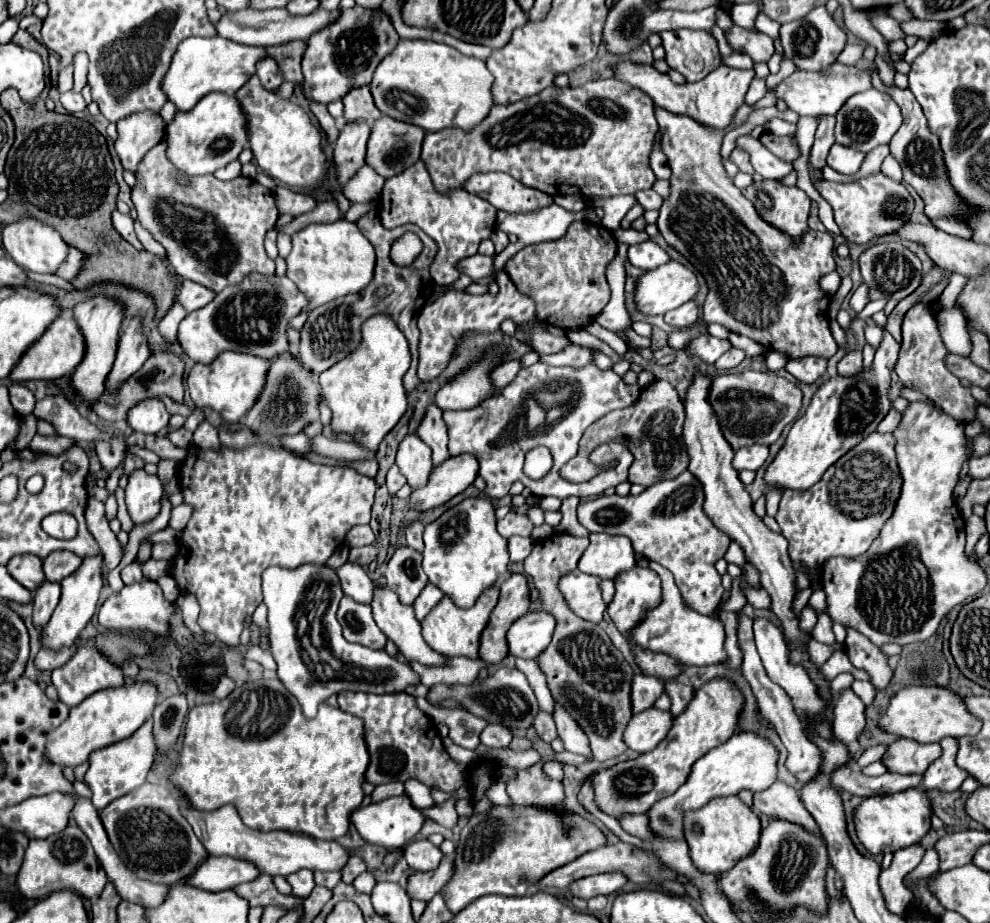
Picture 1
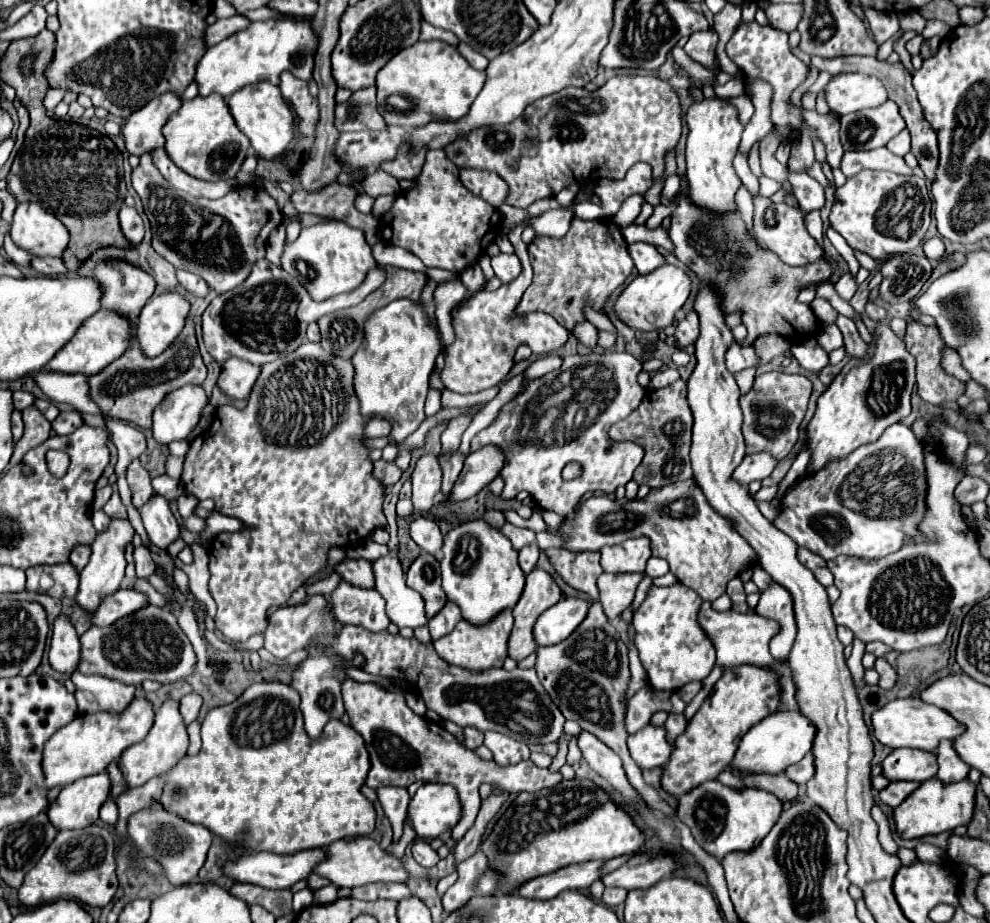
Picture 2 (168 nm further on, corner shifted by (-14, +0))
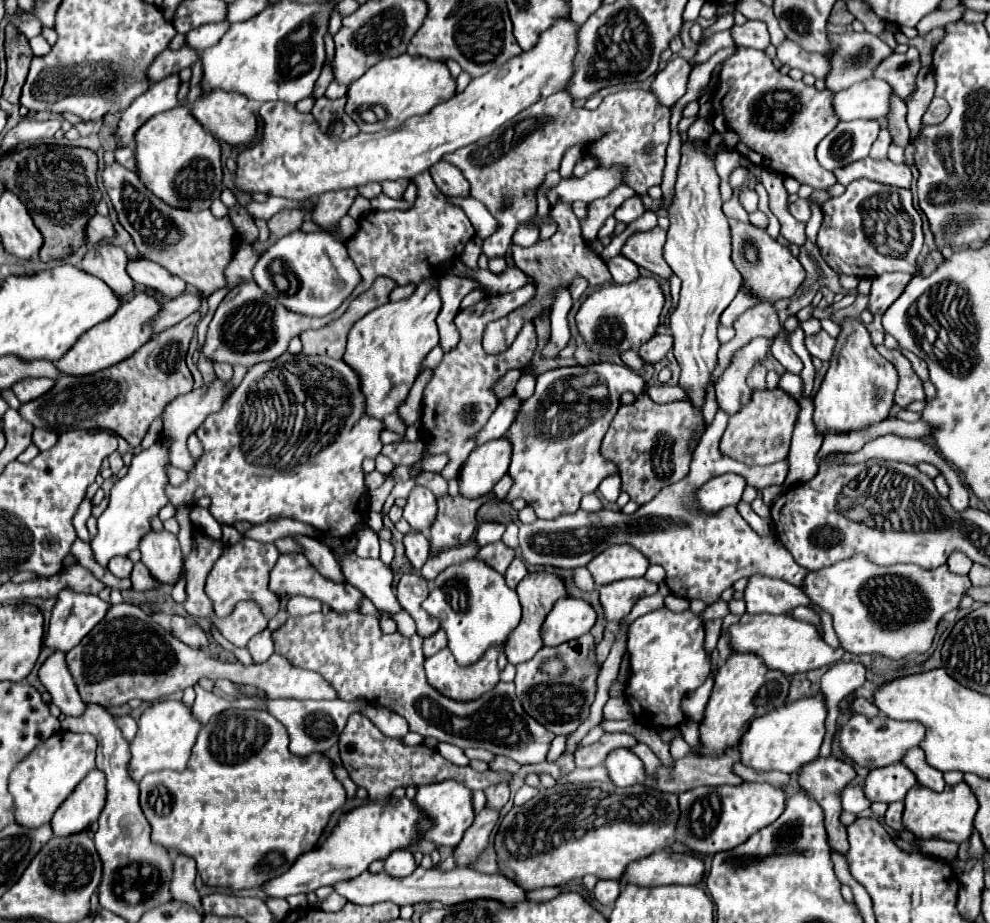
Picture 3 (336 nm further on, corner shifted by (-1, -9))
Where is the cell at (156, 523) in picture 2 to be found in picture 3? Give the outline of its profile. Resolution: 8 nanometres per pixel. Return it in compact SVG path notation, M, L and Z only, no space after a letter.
M147 533L139 545L141 561L159 585L175 585L183 569L183 553L173 533Z

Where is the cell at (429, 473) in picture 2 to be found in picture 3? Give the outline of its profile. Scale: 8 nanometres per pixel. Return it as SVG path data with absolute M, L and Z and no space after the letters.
M417 485L407 499L407 505L403 509L403 519L411 525L413 531L427 533L435 517L437 517L437 497L425 487Z

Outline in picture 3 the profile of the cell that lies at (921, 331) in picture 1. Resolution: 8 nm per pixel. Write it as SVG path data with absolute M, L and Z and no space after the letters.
M879 345L877 351L885 359L889 359L899 373L899 383L897 383L897 389L895 389L895 403L899 407L905 407L913 401L925 401L921 379L915 375L911 363L901 355L901 351L899 349L885 349L883 345Z

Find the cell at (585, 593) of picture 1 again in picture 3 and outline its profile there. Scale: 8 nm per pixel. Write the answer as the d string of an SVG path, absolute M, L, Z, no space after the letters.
M639 577L639 579L625 579L617 581L613 585L601 587L601 605L605 611L607 621L619 621L627 617L635 605L637 599L645 595L657 593L657 583Z

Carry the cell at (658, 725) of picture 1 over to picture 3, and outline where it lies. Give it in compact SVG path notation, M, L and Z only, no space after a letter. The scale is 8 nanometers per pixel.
M615 749L613 753L609 753L603 765L611 783L617 787L629 787L645 781L643 763L629 749Z

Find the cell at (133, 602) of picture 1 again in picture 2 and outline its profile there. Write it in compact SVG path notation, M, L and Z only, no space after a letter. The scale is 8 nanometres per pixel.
M122 588L116 594L102 600L100 608L90 618L96 626L110 626L116 620L120 620L122 616L130 616L130 614L138 612L138 608L146 608L146 604L148 604L146 594L142 594L134 588Z

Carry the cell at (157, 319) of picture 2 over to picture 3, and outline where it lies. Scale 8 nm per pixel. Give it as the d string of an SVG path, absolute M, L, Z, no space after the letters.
M185 293L185 295L179 295L179 297L167 301L163 305L163 311L159 313L157 321L153 323L153 333L161 333L163 329L189 317L191 313L195 313L201 307L201 301L203 301L203 297L195 295L195 293Z

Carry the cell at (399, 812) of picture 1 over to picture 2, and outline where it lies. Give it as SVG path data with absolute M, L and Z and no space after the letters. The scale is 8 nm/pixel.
M424 784L418 788L418 792L412 796L410 804L408 804L408 812L406 812L406 822L410 822L410 826L416 832L416 838L438 838L442 832L452 830L456 826L460 818L460 802L456 796L456 790L452 786L446 784Z

